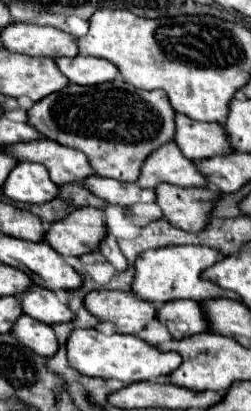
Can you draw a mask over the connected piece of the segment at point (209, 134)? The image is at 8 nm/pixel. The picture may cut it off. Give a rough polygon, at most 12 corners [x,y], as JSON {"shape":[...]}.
{"shape":[[176,114],[176,144],[192,162],[234,152],[222,124]]}

